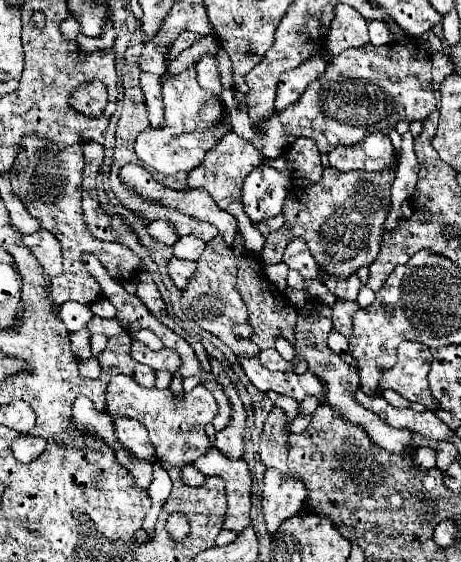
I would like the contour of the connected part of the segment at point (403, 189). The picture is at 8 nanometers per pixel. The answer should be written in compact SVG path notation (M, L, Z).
M405 132L403 134L403 146L401 146L401 162L399 162L397 178L395 178L393 190L391 190L391 208L389 208L383 230L395 230L397 228L397 222L399 222L397 218L403 216L401 202L411 196L415 182L417 182L417 156L413 152L411 132Z

